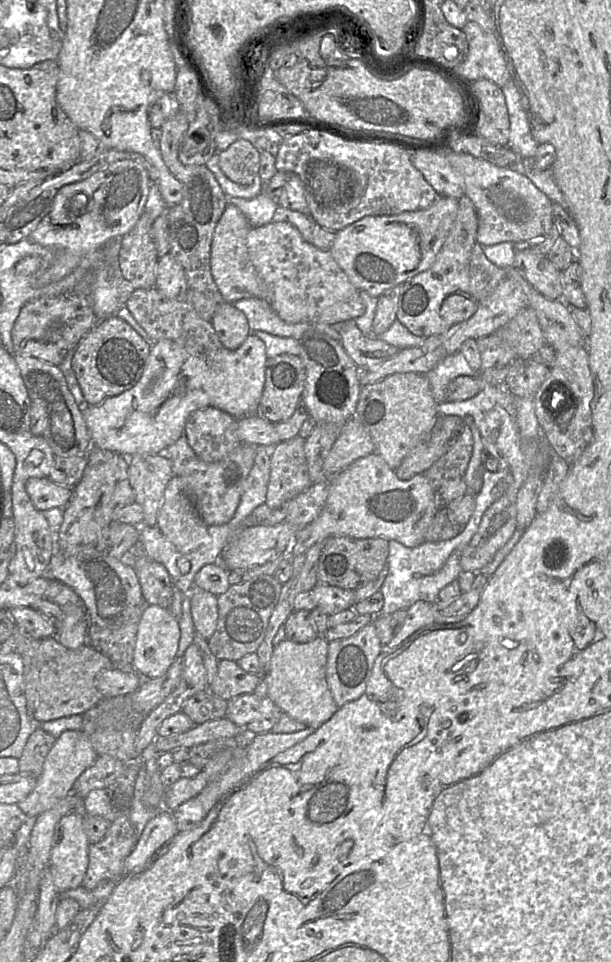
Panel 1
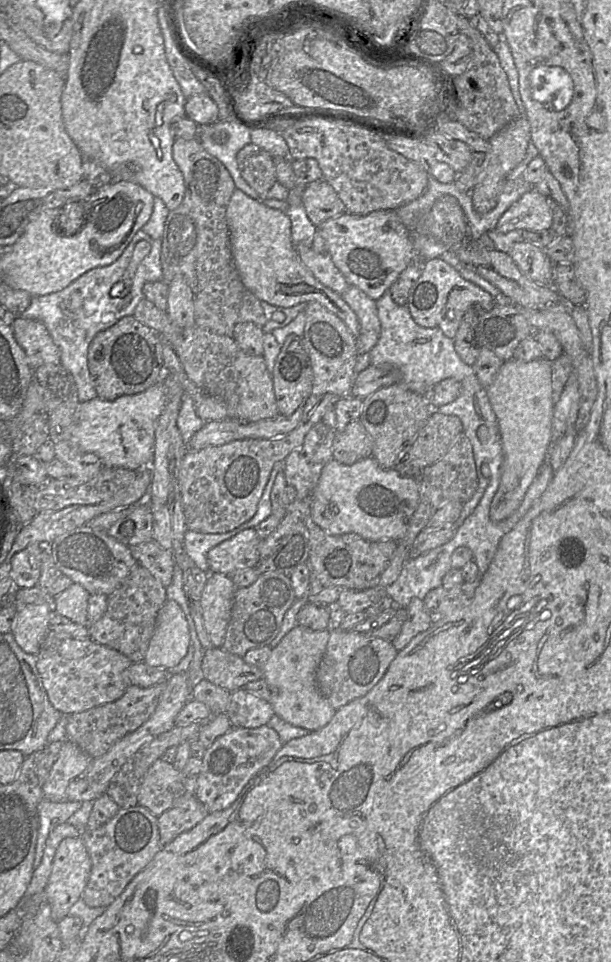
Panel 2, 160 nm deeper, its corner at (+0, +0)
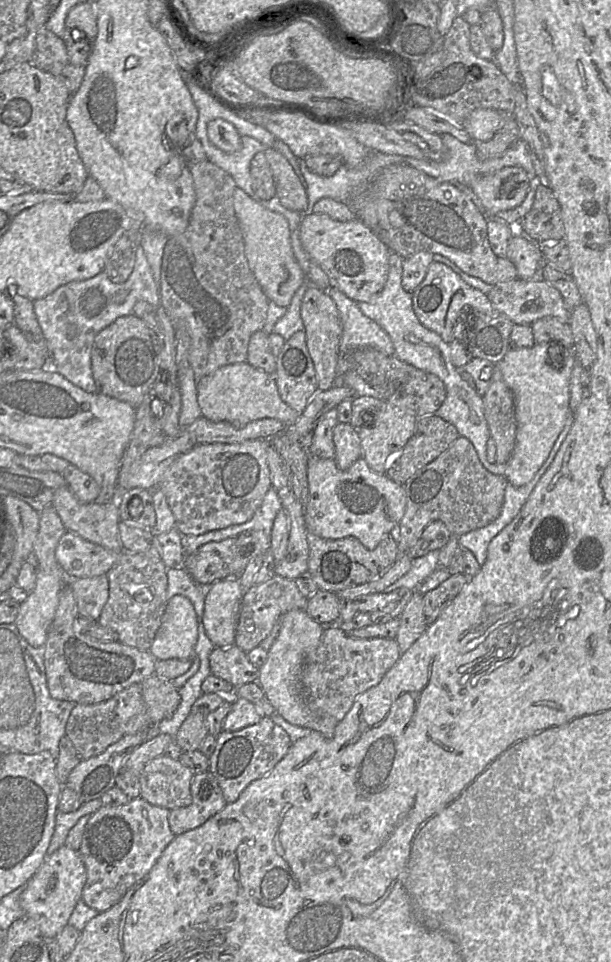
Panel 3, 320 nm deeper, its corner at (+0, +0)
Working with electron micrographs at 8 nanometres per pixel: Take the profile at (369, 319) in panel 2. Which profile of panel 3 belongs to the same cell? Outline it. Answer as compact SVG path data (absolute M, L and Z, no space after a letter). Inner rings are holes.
M330 287L327 293L335 302L343 327L339 344L339 357L347 357L358 348L371 347L381 353L394 355L394 346L386 331L364 315L356 301L342 291Z

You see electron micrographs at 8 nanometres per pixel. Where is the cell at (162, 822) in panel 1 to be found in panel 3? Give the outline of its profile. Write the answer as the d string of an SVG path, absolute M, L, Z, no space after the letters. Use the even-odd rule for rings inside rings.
M208 771L193 775L190 784L190 791L192 802L189 806L169 810L169 827L175 836L199 827L210 817L221 811L227 804L215 776Z

